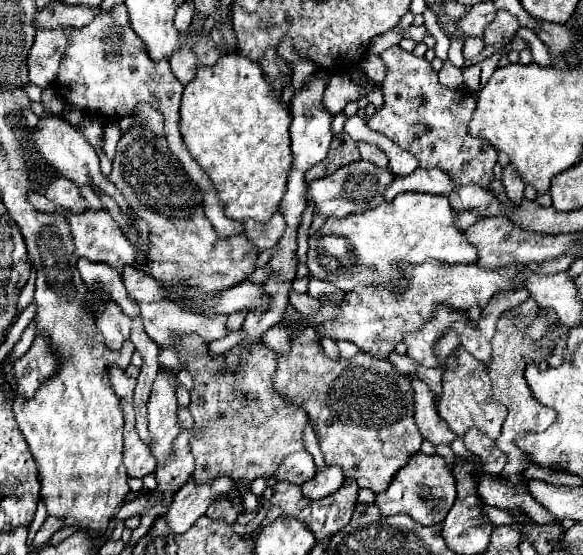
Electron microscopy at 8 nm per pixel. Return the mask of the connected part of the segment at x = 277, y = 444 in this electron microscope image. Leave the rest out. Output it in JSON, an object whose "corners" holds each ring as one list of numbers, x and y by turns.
{"corners":[[191,336,181,344,179,354,187,362,187,370,195,376,195,388,191,390,189,410,201,428,205,428,205,436,201,440,193,440,193,456,195,456,195,482,209,482,221,474,231,476,241,488,241,504,245,508,245,516,253,518,257,510,257,498,249,490,251,482,259,476,269,478,277,472,277,466,293,452,305,450,303,430,309,424,305,412,287,404,271,384,271,376,277,368,275,352,265,348,263,344,255,344,249,354,245,354,245,362,241,372,221,374,223,356,209,358,205,356,205,340,197,340]]}

